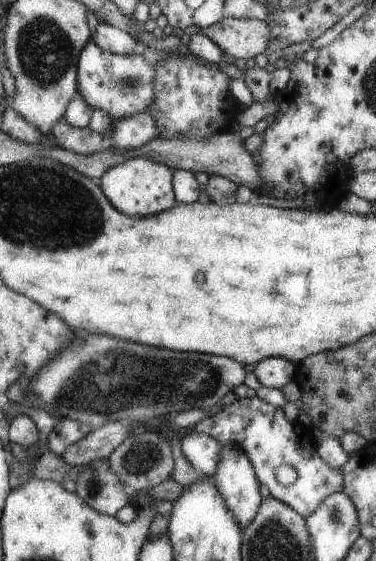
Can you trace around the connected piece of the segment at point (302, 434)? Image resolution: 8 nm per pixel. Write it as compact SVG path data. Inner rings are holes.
M257 396L253 399L240 399L235 397L227 403L222 411L215 415L204 417L202 421L198 421L196 425L186 431L210 435L221 445L225 444L232 448L237 448L241 453L244 453L244 456L247 456L247 459L254 469L258 482L268 488L271 497L286 503L304 519L309 517L328 495L335 492L343 492L344 490L342 469L331 467L320 457L317 449L317 440L313 434L314 429L304 427L297 419L293 421L286 419L282 408L270 405L270 403L266 403L266 401L263 401ZM284 464L291 465L298 474L298 479L292 485L282 485L277 480L277 469Z

